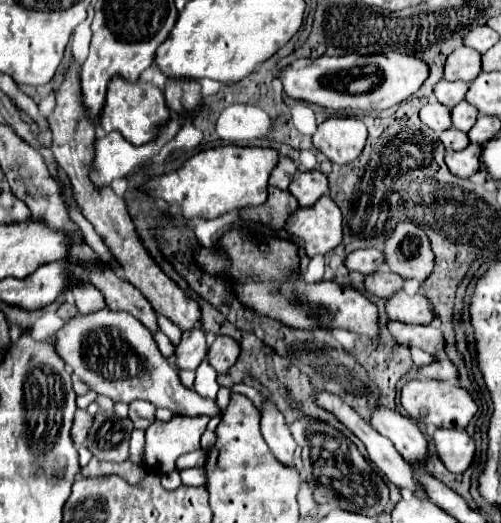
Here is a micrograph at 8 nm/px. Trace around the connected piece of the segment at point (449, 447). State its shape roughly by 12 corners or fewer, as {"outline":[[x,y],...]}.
{"outline":[[437,429],[437,455],[449,471],[463,473],[475,457],[465,431]]}

